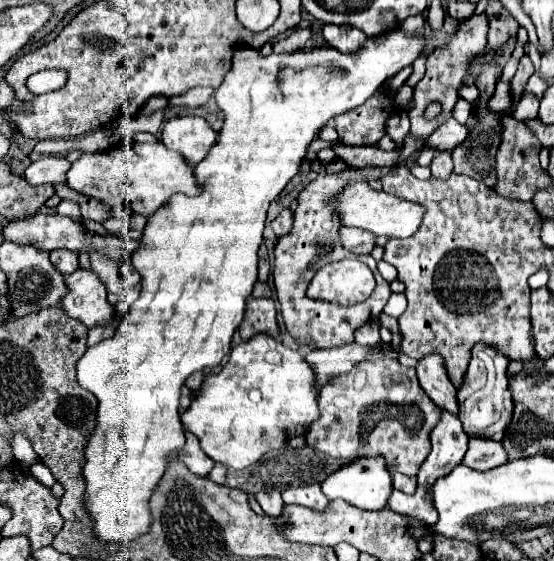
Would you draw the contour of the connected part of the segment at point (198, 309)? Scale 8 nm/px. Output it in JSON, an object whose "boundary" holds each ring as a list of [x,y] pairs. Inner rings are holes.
{"boundary":[[[401,28],[385,32],[383,36],[375,36],[375,38],[367,38],[361,48],[353,54],[341,53],[335,48],[316,48],[312,50],[301,50],[295,54],[269,54],[269,56],[261,56],[259,50],[241,46],[235,48],[235,56],[233,56],[233,66],[231,70],[225,74],[223,84],[217,88],[215,98],[217,98],[217,106],[223,110],[225,114],[225,122],[223,122],[223,130],[219,132],[217,142],[211,146],[209,154],[205,156],[205,160],[201,160],[197,164],[197,178],[203,184],[203,192],[195,198],[189,196],[171,196],[171,200],[159,208],[159,212],[155,212],[145,230],[143,230],[143,244],[139,246],[139,250],[133,254],[133,266],[137,268],[137,272],[141,274],[141,294],[135,300],[135,304],[129,308],[127,316],[121,320],[121,324],[117,326],[117,332],[113,338],[103,340],[91,348],[87,348],[87,352],[83,354],[83,358],[77,362],[77,380],[79,384],[93,392],[97,398],[97,420],[95,420],[95,432],[91,432],[89,440],[87,440],[87,448],[85,448],[85,464],[83,464],[83,480],[85,480],[85,494],[83,494],[83,506],[87,508],[89,518],[93,520],[93,534],[95,538],[99,538],[99,542],[121,542],[121,544],[131,544],[133,540],[137,540],[139,536],[149,532],[151,526],[151,510],[149,510],[149,498],[155,492],[159,480],[163,478],[163,472],[167,470],[167,464],[179,456],[183,444],[185,444],[185,430],[179,418],[179,396],[181,396],[181,386],[185,384],[185,380],[199,370],[205,368],[213,368],[221,362],[221,358],[229,352],[231,348],[231,336],[237,330],[237,326],[243,320],[243,312],[245,312],[245,302],[251,296],[253,284],[257,282],[257,250],[263,238],[263,226],[265,226],[265,216],[269,210],[269,204],[281,194],[281,190],[287,186],[287,182],[299,172],[301,162],[307,154],[307,146],[313,138],[317,138],[319,130],[337,114],[353,110],[357,106],[361,106],[367,98],[371,98],[379,86],[395,76],[399,70],[403,70],[405,66],[411,66],[413,60],[417,56],[421,56],[423,52],[427,52],[427,42],[421,34],[413,32],[407,34]]]}

